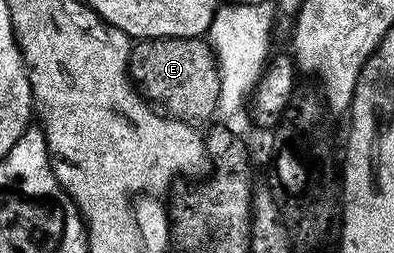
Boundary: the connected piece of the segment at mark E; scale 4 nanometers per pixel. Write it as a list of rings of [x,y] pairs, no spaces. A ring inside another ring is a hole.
[[[203,38],[141,39],[133,46],[132,55],[128,58],[128,73],[133,84],[170,119],[201,125],[200,123],[206,122],[212,114],[217,114],[220,70],[216,64],[216,54],[212,51],[211,43]]]

